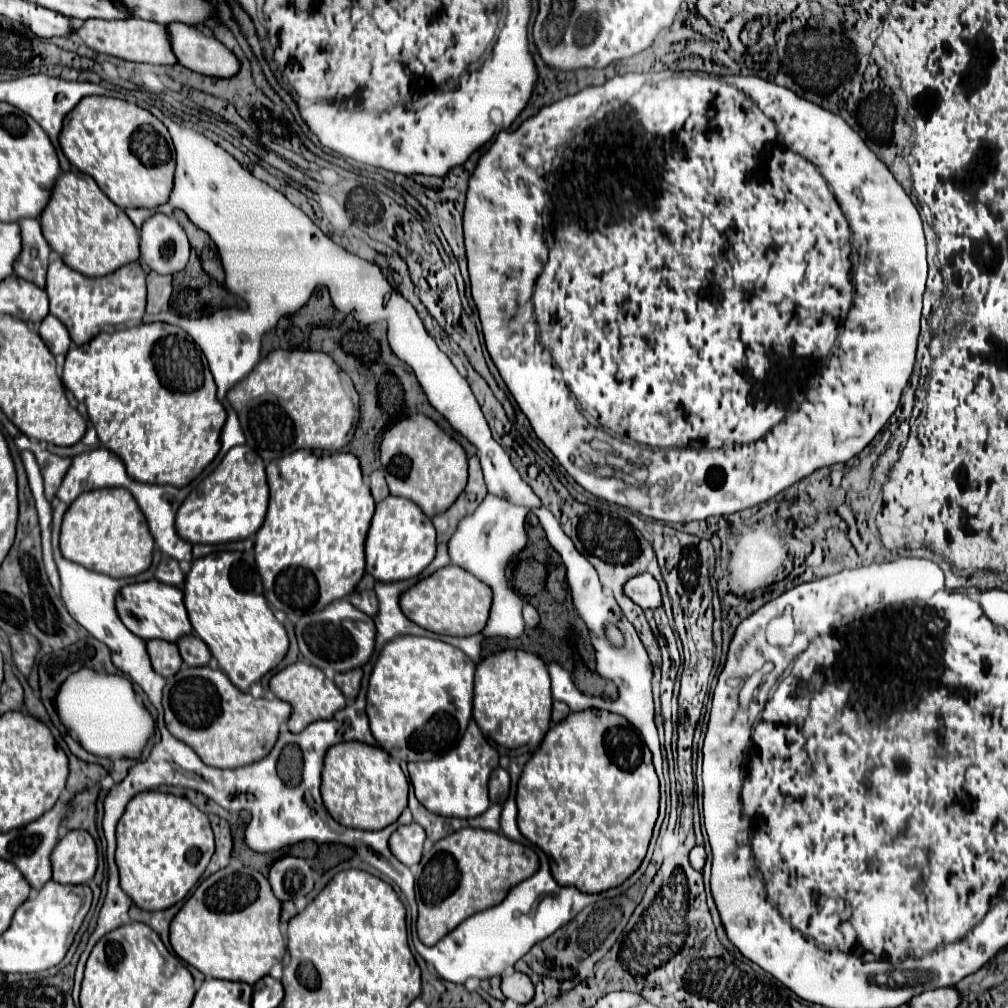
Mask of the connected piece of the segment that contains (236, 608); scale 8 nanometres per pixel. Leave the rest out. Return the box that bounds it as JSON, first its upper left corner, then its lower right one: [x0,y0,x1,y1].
[182,551,288,691]

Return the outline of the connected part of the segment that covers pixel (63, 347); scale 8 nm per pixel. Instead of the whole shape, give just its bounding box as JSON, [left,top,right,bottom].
[40,315,70,355]

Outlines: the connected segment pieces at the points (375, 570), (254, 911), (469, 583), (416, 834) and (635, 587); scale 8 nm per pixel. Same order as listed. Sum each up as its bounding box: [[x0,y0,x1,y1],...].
[[364,495,436,581],[170,865,286,985],[400,565,490,635],[390,823,426,867],[624,573,660,609]]

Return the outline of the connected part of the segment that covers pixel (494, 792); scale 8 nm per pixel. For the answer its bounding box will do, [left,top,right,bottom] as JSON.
[490,769,510,803]

